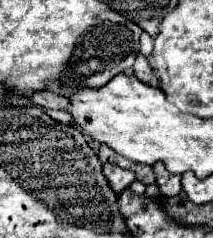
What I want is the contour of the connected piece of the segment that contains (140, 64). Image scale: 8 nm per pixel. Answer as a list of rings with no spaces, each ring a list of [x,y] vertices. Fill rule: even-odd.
[[[138,54],[136,62],[134,62],[134,76],[136,76],[138,80],[142,80],[144,84],[150,84],[150,86],[160,86],[158,78],[156,78],[156,76],[152,76],[152,68],[150,68],[148,60],[146,60],[142,54]]]

